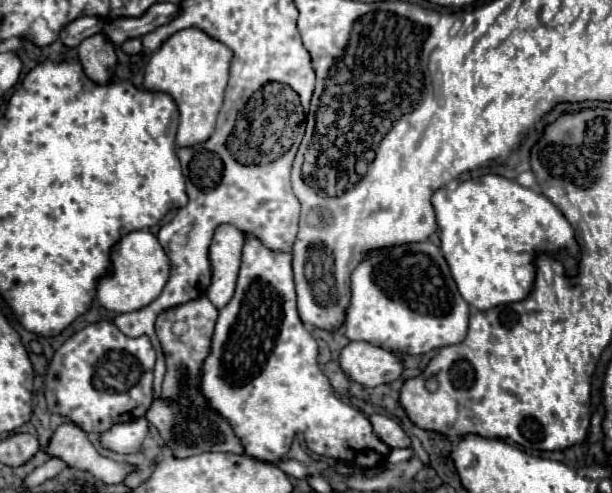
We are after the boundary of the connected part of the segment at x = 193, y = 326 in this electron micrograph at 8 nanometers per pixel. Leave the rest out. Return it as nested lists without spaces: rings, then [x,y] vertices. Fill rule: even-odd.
[[[198,297],[194,301],[188,301],[184,305],[172,307],[164,313],[160,313],[160,317],[156,319],[156,335],[162,343],[164,355],[166,355],[166,377],[164,377],[164,387],[162,387],[162,397],[158,401],[154,401],[146,413],[146,419],[160,431],[164,443],[172,449],[172,453],[176,457],[188,457],[188,455],[200,455],[202,451],[222,451],[222,453],[242,453],[242,445],[240,439],[232,433],[232,427],[228,425],[228,421],[220,415],[216,415],[208,405],[206,399],[200,395],[198,391],[198,381],[200,381],[200,367],[202,367],[202,359],[208,355],[210,349],[210,339],[212,339],[212,331],[218,319],[218,309],[206,299],[206,297]]]

